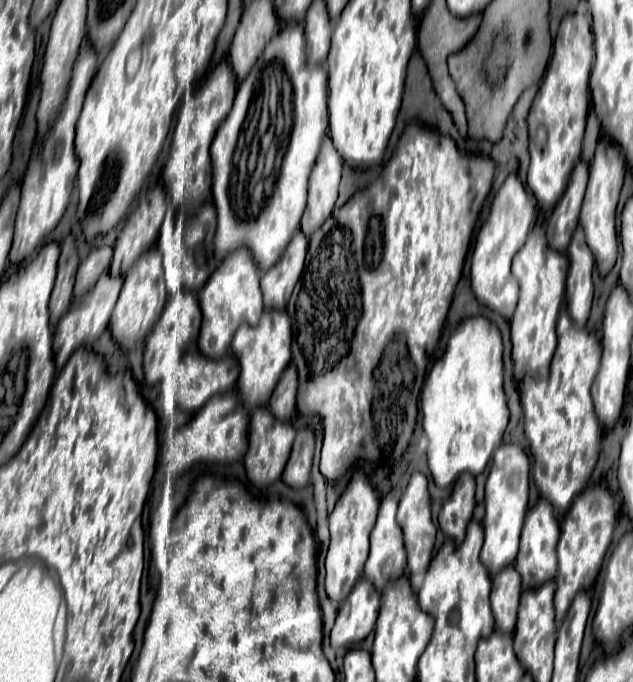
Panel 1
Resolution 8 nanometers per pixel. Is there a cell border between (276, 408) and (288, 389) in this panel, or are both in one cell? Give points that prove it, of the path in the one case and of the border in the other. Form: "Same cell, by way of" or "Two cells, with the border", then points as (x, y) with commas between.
Same cell, by way of (284, 399)

